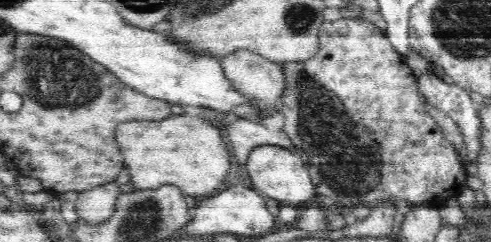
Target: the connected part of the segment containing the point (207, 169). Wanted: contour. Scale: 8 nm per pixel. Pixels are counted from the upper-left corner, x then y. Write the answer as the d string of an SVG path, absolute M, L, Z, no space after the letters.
M184 112L159 121L120 123L115 132L114 147L129 172L129 188L154 189L163 184L180 186L190 196L218 192L225 187L230 172L230 152L222 132L208 119L191 117Z

